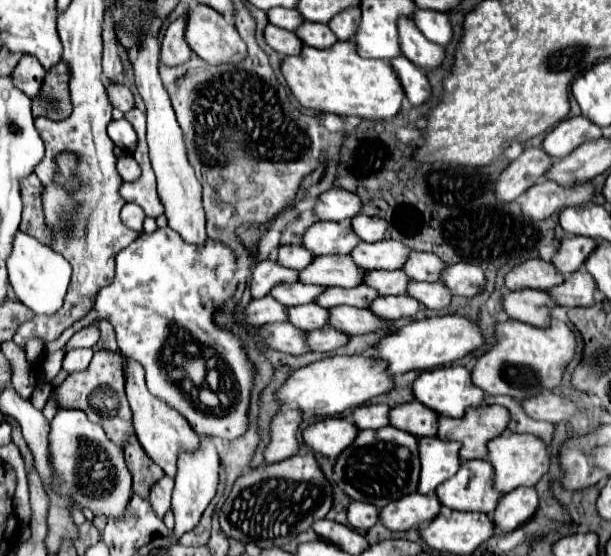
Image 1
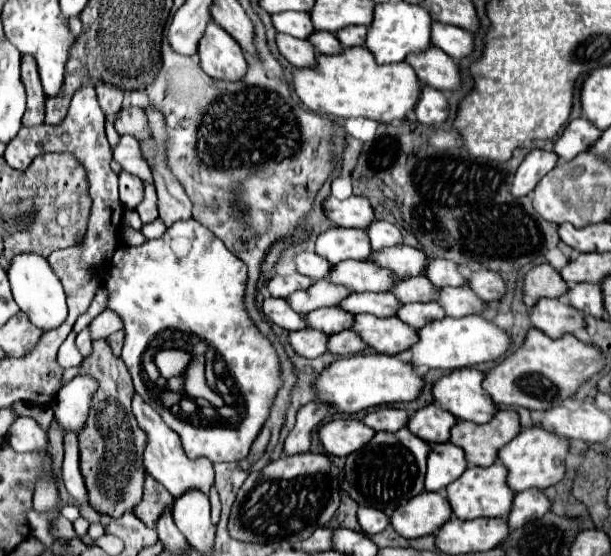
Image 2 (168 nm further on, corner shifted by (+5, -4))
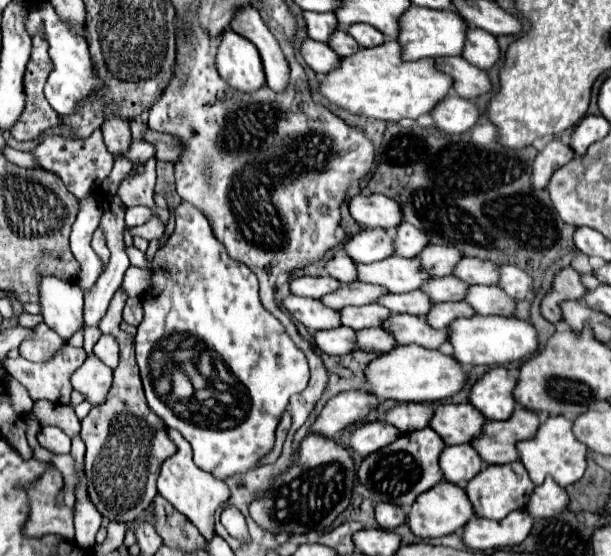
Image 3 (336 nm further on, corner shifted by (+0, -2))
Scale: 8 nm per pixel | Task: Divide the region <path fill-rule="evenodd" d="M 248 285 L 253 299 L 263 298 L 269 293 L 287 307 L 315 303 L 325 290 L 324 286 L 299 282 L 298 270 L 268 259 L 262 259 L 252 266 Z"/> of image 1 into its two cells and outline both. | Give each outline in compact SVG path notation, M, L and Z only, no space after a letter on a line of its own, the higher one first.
M262 259L252 266L249 281L250 293L253 299L266 296L275 286L283 283L292 284L299 281L299 271L281 266L276 261Z
M298 281L292 284L283 283L283 285L275 286L275 289L272 289L269 294L283 306L296 307L315 303L324 290L324 286L303 284L303 282Z

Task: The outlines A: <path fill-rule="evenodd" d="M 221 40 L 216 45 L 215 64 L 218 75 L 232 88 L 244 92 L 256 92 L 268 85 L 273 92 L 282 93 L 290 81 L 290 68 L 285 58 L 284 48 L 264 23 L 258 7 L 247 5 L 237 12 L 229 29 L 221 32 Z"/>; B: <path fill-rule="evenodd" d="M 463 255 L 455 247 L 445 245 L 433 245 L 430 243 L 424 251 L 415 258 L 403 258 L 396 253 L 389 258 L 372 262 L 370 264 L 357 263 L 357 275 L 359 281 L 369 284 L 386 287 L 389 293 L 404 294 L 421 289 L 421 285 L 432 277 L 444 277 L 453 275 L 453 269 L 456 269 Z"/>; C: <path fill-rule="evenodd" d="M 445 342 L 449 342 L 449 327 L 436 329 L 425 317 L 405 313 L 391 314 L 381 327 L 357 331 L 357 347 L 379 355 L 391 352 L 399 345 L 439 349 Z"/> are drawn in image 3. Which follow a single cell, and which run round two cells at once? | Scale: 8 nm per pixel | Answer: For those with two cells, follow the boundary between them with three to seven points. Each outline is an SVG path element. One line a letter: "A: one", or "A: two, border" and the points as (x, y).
A: two, border (229, 28), (243, 35), (258, 51), (267, 84)
B: two, border (417, 257), (423, 268), (433, 276)
C: two, border (380, 327), (386, 330), (396, 340), (398, 345)

